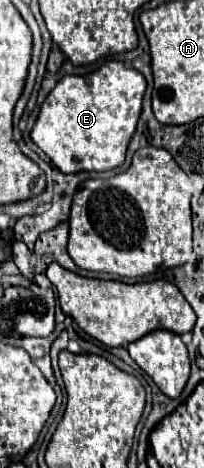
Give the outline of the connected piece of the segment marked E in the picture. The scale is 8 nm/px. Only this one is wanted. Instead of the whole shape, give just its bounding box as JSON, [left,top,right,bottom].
[31,60,145,174]

